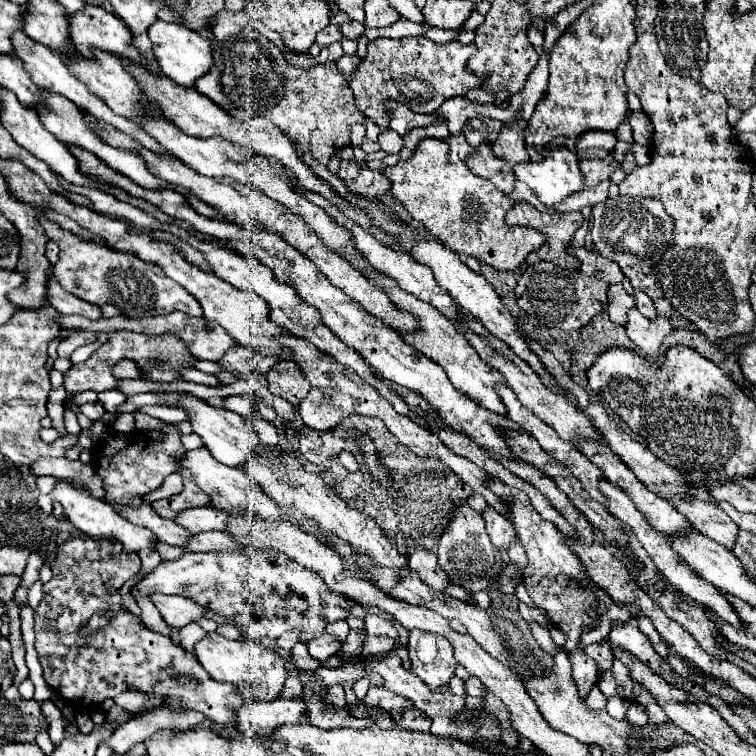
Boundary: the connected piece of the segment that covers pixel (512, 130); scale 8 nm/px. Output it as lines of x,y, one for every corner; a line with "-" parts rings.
507,121
499,131
499,137
491,143
493,153
499,159
505,159
509,165
529,161
529,153
525,147
525,127
527,121

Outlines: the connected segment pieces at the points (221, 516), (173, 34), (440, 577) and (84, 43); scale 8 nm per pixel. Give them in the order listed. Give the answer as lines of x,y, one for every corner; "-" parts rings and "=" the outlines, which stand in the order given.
191,507
191,509
183,509
183,513
179,513
179,517
175,517
175,521
191,533
203,533
203,531
211,531
211,529
223,531
227,515
223,511
217,511
211,507
=
155,21
149,27
149,39
151,39
151,49
155,53
155,59
161,67
161,71
175,81
177,85
183,87
193,87
195,81
205,75
211,69
213,63
213,55
211,55
211,41
201,37
199,33
183,27
183,25
175,25
175,23
165,23
165,21
=
407,545
407,557
409,567
419,573
419,577
435,591
443,591
449,585
447,573
439,567
437,555
429,549
415,549
413,545
=
91,3
71,13
71,43
83,57
91,57
91,49
97,47
145,65
139,51
131,45
131,31
123,21

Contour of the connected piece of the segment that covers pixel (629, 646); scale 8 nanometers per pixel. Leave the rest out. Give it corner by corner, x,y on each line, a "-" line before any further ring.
631,617
625,623
613,621
611,623
611,643
619,649
629,651
631,655
635,655
639,661
643,661
649,669
653,669
655,673
659,673
659,667
663,665
665,675
671,675
673,669
657,655
657,651
653,649
651,641
647,635
643,635
637,627
637,619

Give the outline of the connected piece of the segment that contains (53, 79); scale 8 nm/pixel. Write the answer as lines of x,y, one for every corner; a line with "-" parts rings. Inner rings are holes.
23,31
15,33
15,37
11,37
11,43
15,45
15,55
23,61
23,67
27,67
27,73
31,73
31,79
35,81
35,85
45,87
45,89
51,89
53,93
59,93
59,95
67,97
67,99
73,101
77,107
89,111
89,113
95,115
97,119
103,119
105,123
111,123
111,125
117,127
119,131
131,135
131,137
133,137
137,143
141,143
143,147
147,147
147,149
151,149
151,151
155,151
155,153
167,153
167,151
165,151
151,135
147,135
137,123
133,123
133,121
129,121
129,119
123,119
123,117
111,113
111,109
109,109
99,97
95,97
93,93
89,93
89,89
87,89
79,79
75,79
75,77
69,73
69,69
65,67
65,63
59,61
59,55
51,53
51,49
47,49
45,45
39,45
37,41
31,41
31,37
27,37

